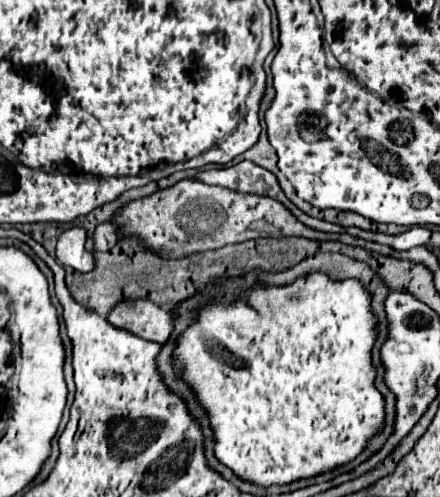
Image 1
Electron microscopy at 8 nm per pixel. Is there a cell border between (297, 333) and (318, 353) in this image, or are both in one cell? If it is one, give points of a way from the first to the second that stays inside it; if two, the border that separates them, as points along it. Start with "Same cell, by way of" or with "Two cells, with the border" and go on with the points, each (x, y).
Same cell, by way of (317, 350)

